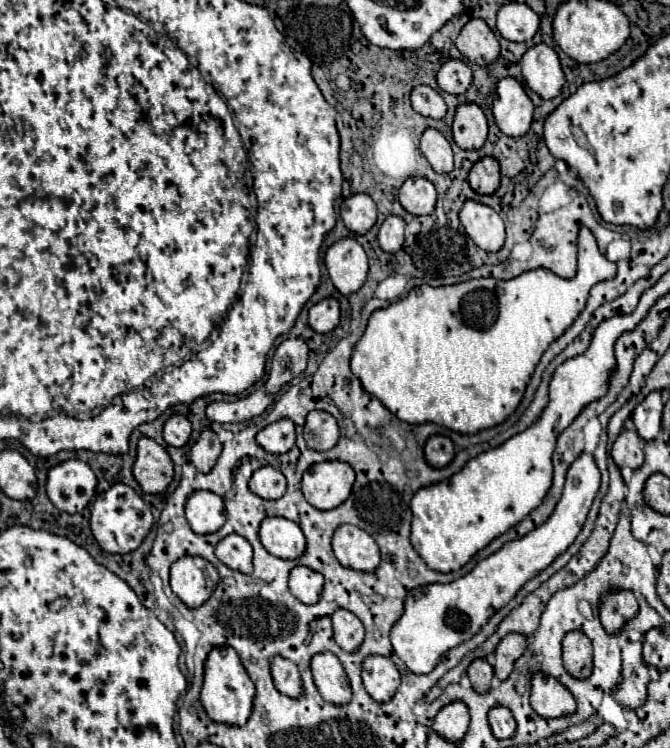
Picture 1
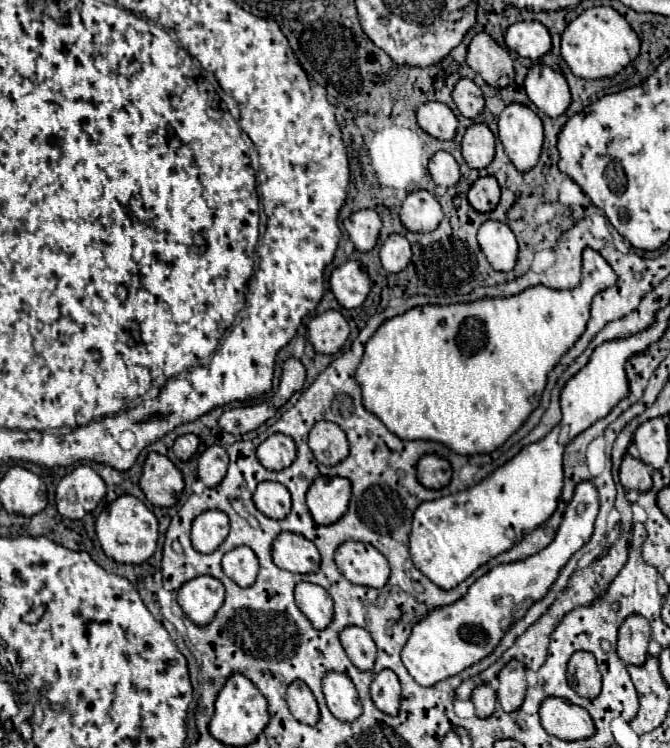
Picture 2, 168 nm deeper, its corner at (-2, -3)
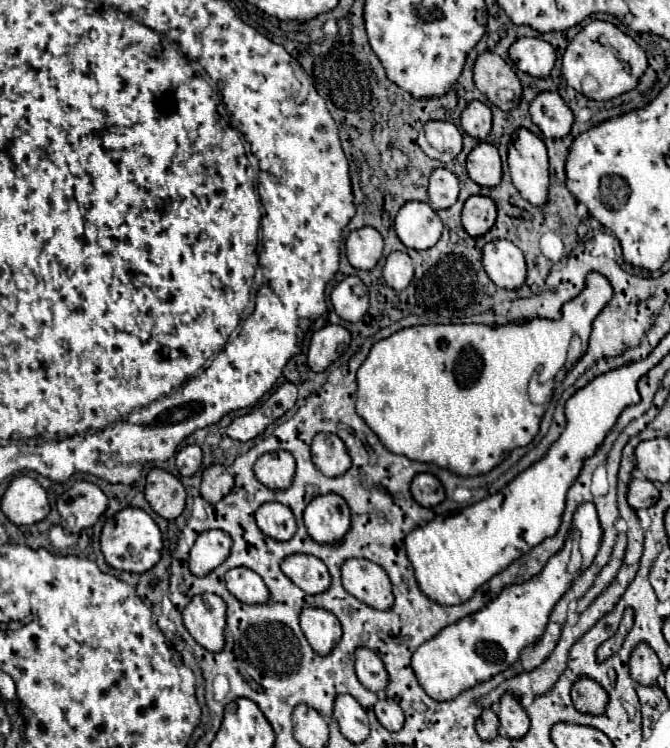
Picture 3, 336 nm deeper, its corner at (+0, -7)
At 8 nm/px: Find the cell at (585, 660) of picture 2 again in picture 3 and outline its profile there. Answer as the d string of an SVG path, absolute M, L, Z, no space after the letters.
M581 678L575 680L575 684L571 686L571 698L573 704L579 712L587 712L587 714L603 714L605 706L607 706L607 692L601 688L601 684L597 684L595 680L589 678Z

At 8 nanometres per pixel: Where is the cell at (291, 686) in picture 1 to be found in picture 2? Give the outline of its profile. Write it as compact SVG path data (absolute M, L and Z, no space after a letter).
M295 682L289 686L287 690L287 704L291 714L309 726L315 726L319 722L319 708L317 708L317 700L313 696L313 692L303 684L303 682Z

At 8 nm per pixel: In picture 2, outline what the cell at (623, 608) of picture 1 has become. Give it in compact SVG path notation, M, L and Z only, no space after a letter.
M629 616L619 628L617 654L625 664L641 666L647 660L651 628L643 616Z

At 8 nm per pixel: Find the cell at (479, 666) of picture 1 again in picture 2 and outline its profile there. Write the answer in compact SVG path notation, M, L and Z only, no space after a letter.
M481 684L473 690L473 704L475 704L475 714L479 718L489 718L495 712L497 706L497 694L489 684Z

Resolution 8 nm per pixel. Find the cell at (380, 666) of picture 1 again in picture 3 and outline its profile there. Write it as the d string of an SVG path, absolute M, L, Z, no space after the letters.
M391 698L385 700L377 700L375 704L375 716L377 720L387 728L387 730L401 730L403 726L403 710L399 708L399 704Z

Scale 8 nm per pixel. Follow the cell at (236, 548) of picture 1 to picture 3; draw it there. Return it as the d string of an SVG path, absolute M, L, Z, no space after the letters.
M231 568L225 574L229 592L245 604L261 604L269 600L269 592L259 574L249 568Z

